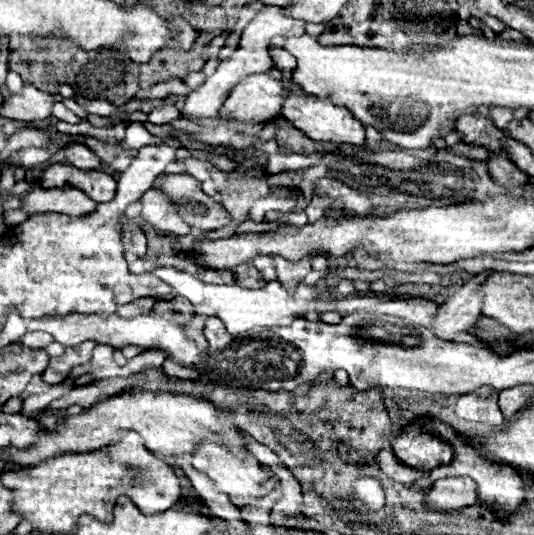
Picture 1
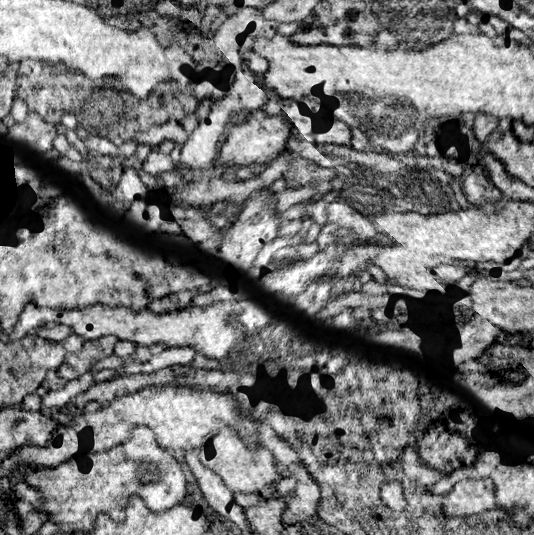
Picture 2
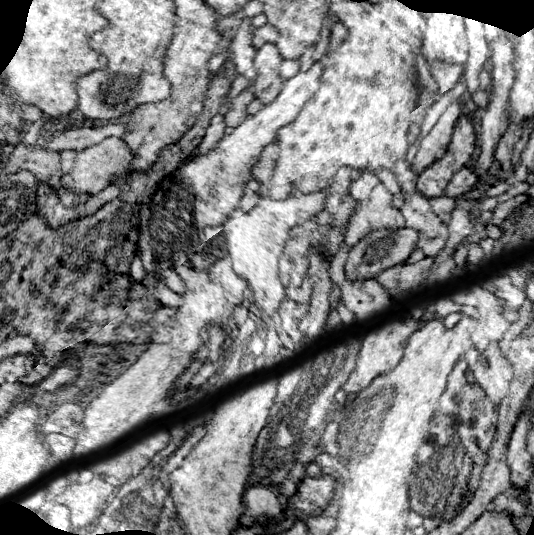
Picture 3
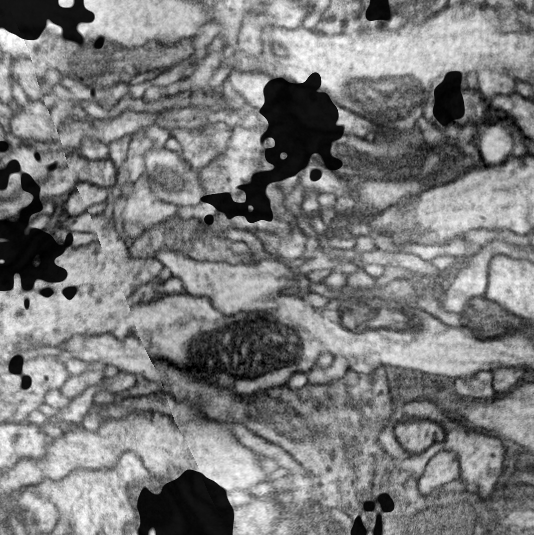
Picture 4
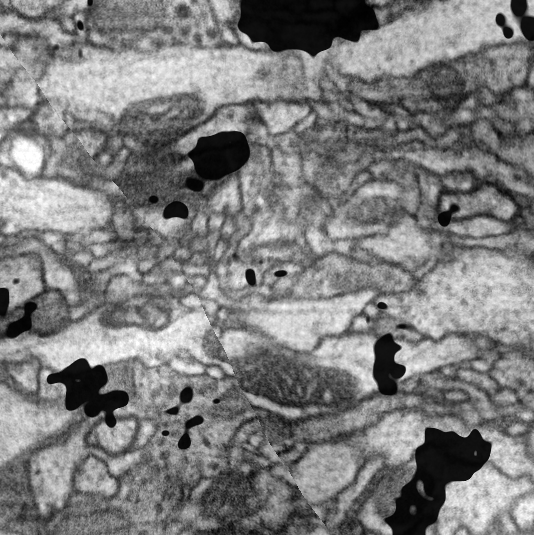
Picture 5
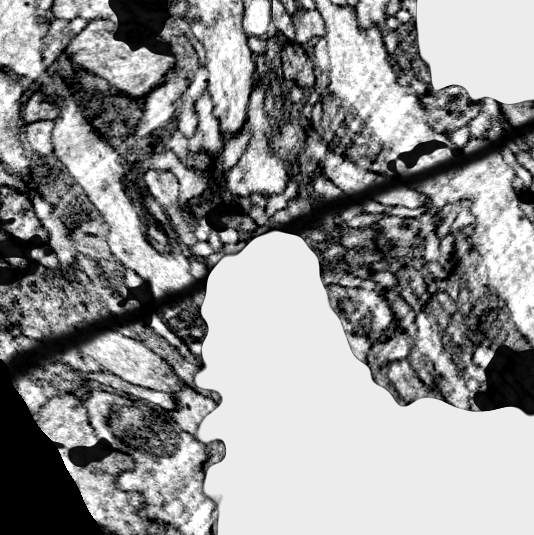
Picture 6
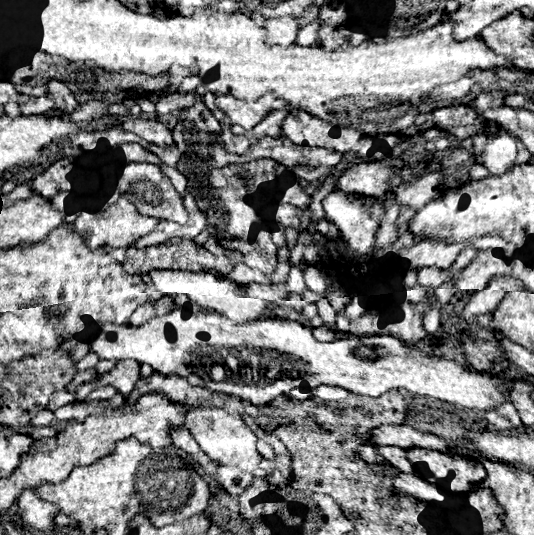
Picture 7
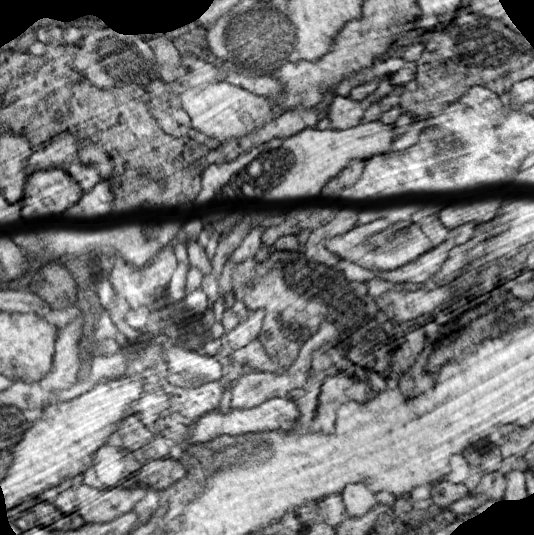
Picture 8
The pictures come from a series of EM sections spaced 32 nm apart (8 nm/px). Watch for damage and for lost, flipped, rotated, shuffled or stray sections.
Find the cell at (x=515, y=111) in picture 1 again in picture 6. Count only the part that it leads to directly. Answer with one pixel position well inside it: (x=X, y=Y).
(x=306, y=25)

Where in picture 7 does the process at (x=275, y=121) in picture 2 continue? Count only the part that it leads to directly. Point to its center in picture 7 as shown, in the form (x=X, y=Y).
(x=244, y=114)

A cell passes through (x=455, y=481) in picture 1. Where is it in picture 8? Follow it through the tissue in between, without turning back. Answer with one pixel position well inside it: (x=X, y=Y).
(x=5, y=163)

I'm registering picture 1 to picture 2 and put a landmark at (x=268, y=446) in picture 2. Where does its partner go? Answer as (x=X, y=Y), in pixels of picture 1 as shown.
(x=251, y=450)

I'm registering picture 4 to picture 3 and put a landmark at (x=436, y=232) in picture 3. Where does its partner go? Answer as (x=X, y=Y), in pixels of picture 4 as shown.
(x=143, y=139)

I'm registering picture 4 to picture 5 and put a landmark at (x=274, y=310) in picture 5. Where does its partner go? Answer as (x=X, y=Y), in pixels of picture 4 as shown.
(x=249, y=273)

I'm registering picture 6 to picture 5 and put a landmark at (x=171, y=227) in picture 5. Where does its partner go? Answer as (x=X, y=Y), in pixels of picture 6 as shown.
(x=259, y=176)

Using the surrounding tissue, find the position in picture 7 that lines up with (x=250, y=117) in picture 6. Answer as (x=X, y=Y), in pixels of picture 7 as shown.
(x=411, y=204)

